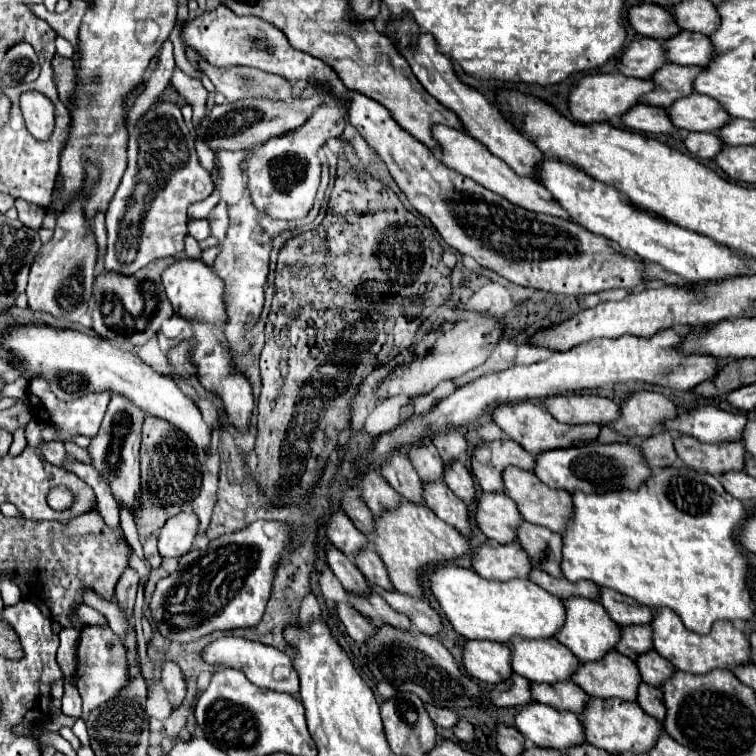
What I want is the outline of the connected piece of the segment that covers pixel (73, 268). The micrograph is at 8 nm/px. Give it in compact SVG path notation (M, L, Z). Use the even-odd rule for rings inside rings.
M76 198L66 212L58 214L58 224L52 240L44 244L30 268L30 280L26 288L28 308L32 312L52 314L60 324L74 326L86 312L88 300L92 296L94 284L94 266L96 266L96 240L94 232L88 230L88 224L82 214L82 200Z

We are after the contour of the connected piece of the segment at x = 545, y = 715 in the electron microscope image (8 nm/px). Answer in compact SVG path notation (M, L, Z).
M530 702L516 712L516 730L536 746L566 750L584 742L582 720L568 710Z

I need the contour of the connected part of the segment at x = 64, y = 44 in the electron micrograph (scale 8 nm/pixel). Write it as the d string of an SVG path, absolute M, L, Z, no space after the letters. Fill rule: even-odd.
M57 36L55 45L56 45L56 53L58 55L70 59L74 57L74 49L72 45L64 38Z

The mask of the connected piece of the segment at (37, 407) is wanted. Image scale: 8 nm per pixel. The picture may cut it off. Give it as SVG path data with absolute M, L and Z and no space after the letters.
M40 376L32 378L30 380L30 396L32 396L32 408L34 408L34 414L44 422L44 424L50 424L54 426L56 434L58 434L58 440L60 442L68 442L72 440L74 434L94 434L98 432L100 428L100 422L104 418L104 412L106 412L106 406L108 406L108 400L110 400L110 392L93 392L88 393L86 396L80 396L78 400L74 402L60 402L52 390L48 388L48 382Z

